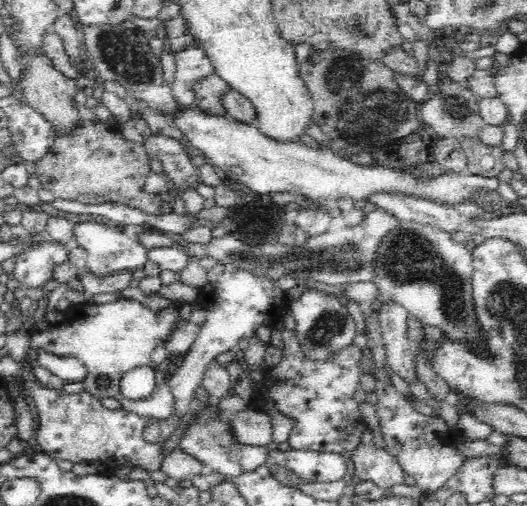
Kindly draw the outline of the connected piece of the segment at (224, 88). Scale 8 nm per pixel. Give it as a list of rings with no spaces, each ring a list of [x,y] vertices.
[[[208,73],[191,84],[191,91],[195,96],[195,107],[208,117],[230,118],[222,103],[224,94],[233,90],[218,73]]]

